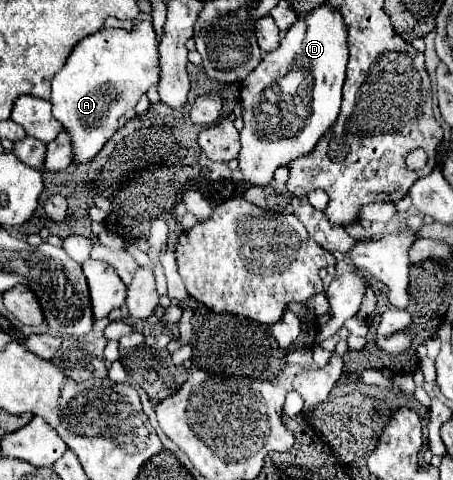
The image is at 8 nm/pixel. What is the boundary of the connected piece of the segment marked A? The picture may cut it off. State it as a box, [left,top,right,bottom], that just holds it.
[52,21,158,165]

